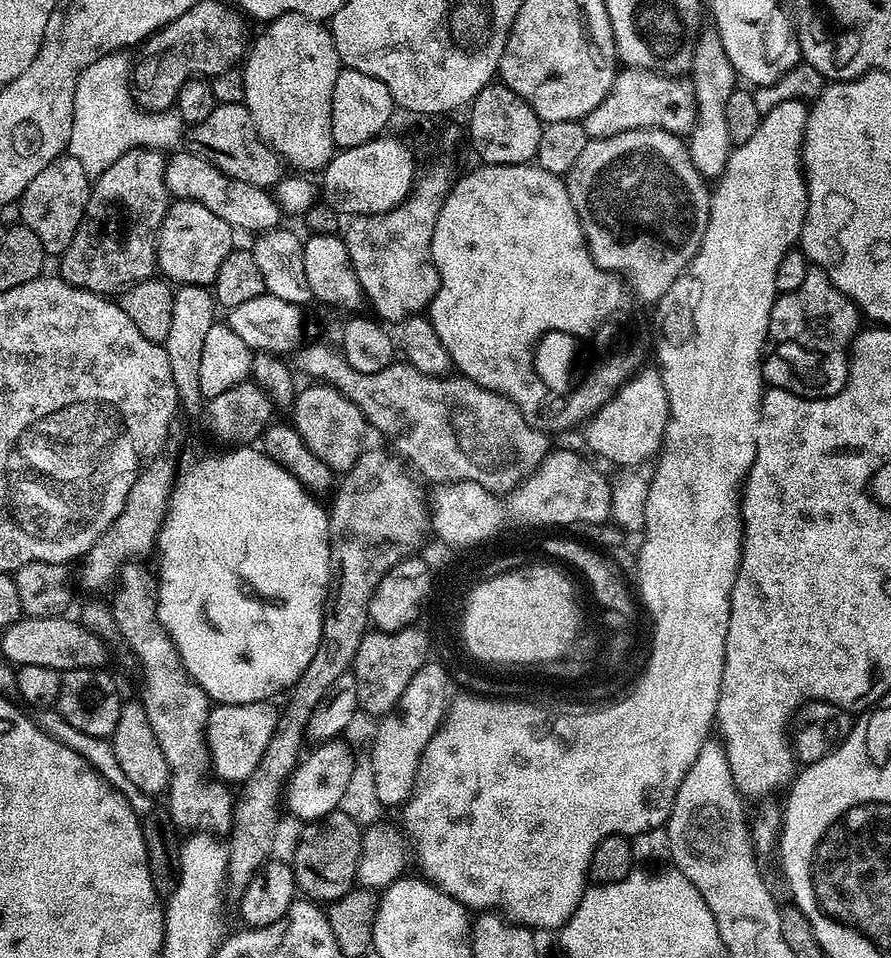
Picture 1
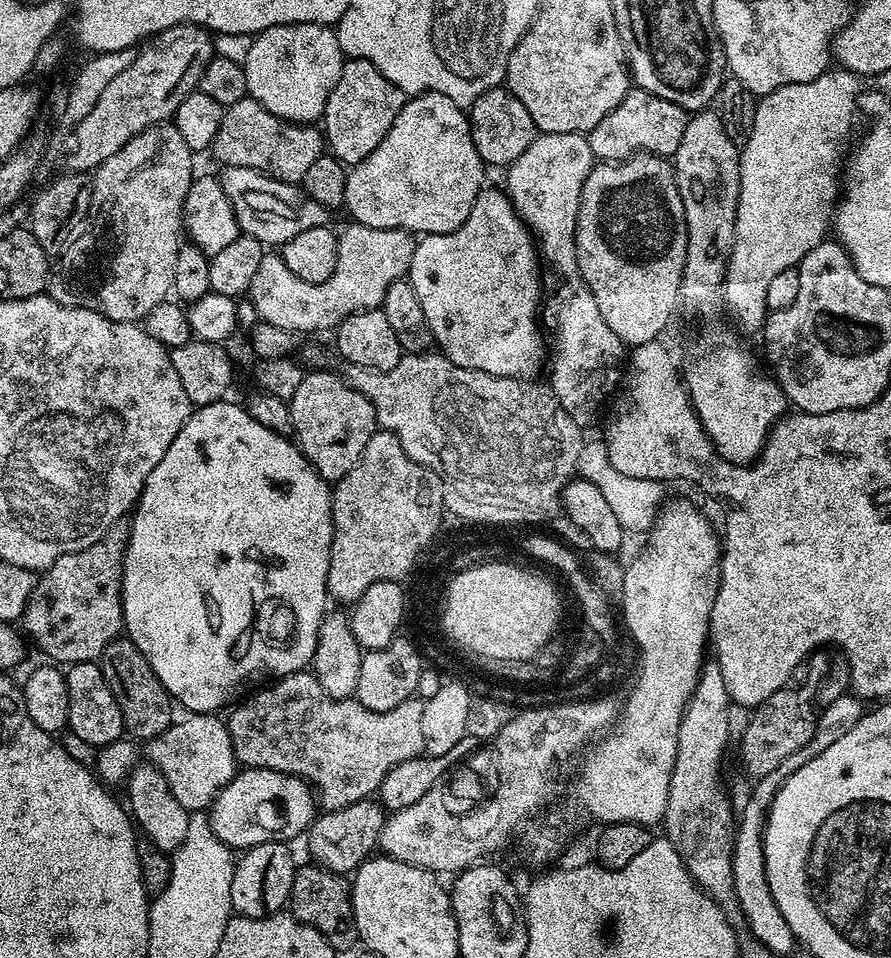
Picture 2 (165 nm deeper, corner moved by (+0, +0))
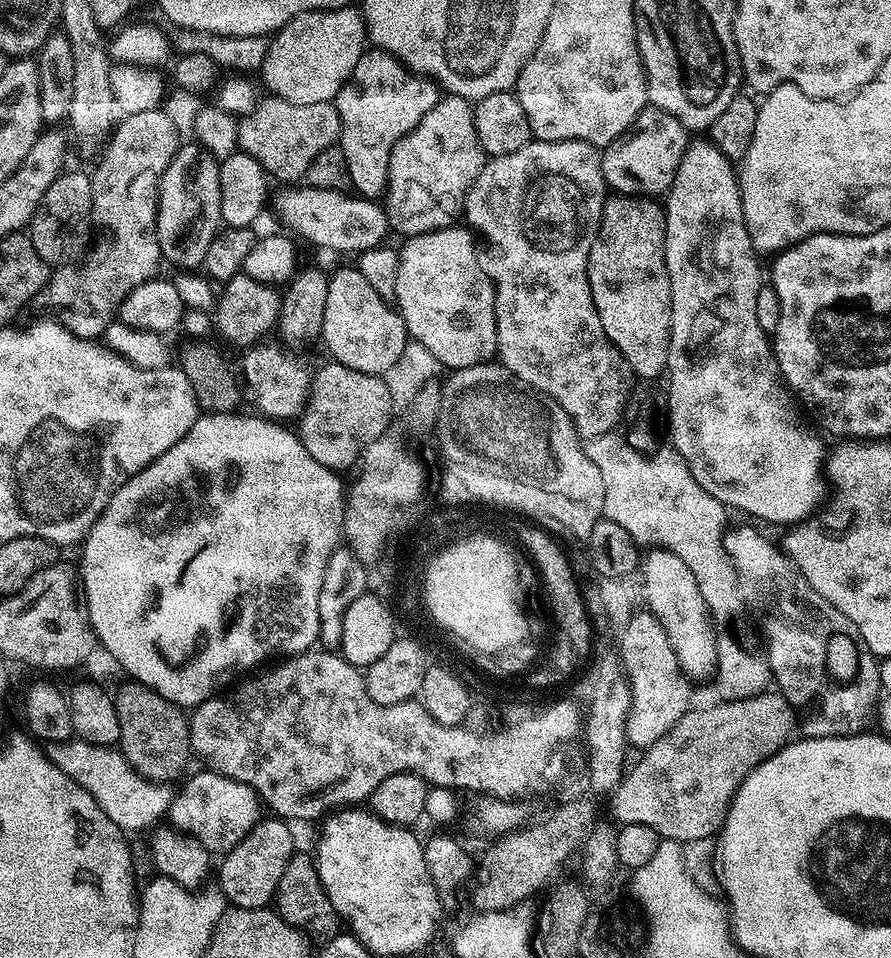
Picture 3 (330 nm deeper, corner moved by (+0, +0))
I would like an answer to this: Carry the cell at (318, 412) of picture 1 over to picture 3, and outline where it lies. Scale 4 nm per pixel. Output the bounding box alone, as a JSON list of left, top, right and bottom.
[298,362,394,470]

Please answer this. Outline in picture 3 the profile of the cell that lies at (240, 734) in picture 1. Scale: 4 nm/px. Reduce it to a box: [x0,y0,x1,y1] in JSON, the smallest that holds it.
[47,738,173,834]

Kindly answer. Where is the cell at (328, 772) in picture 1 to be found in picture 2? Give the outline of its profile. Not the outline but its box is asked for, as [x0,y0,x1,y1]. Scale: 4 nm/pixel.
[206,768,318,850]

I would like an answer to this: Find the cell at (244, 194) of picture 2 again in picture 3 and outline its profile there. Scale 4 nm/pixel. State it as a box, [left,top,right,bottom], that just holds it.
[276,186,389,254]

